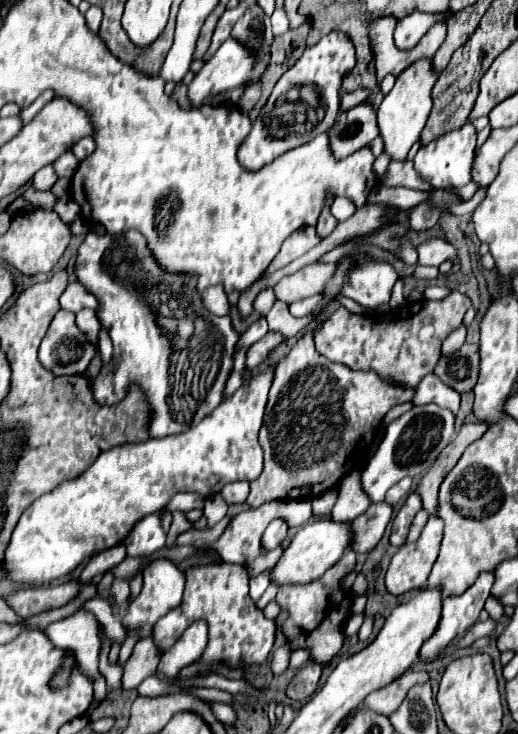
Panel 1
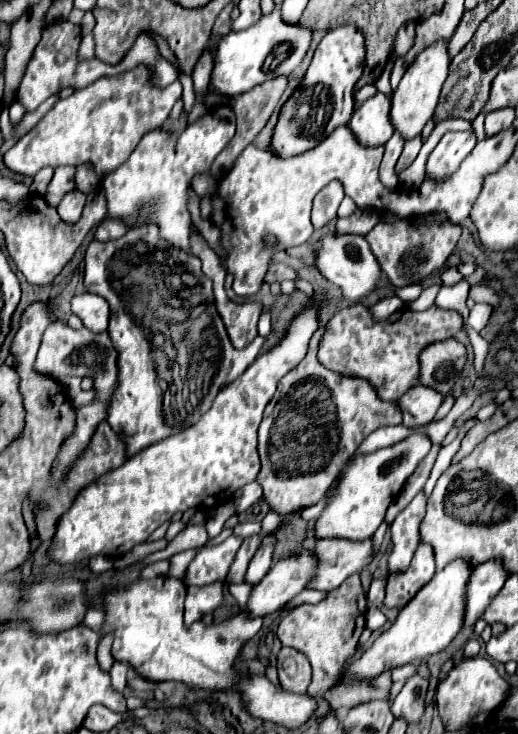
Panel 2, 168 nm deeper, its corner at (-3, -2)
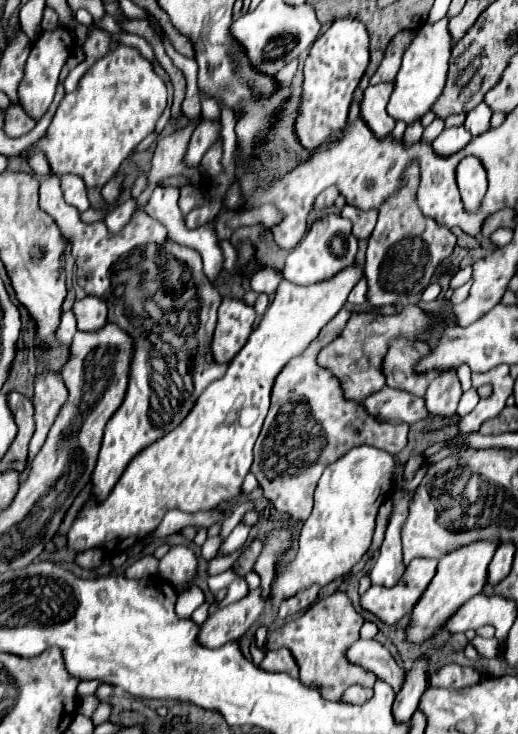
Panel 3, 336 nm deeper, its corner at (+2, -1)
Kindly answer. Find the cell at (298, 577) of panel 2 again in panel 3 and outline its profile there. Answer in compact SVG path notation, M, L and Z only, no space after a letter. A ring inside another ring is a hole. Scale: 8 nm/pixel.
M261 586L251 590L245 598L219 608L201 626L199 642L207 648L219 648L225 642L241 638L263 614L267 598L261 596Z

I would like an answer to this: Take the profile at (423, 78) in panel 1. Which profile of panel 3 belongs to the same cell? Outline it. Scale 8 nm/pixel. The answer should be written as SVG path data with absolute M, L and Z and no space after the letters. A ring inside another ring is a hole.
M443 18L435 24L425 24L409 48L405 50L401 70L395 78L395 88L387 106L387 112L393 120L403 120L407 124L417 122L427 110L431 110L433 102L439 98L443 86L445 86L445 76L449 68L449 56L451 56L451 34L447 30L449 18Z

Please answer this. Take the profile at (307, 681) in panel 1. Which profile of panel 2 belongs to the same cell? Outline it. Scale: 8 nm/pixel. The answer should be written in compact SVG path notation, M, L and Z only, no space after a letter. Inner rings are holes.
M282 647L278 653L276 669L278 669L278 679L284 689L292 693L306 693L310 685L312 669L304 655L300 655L296 649Z

